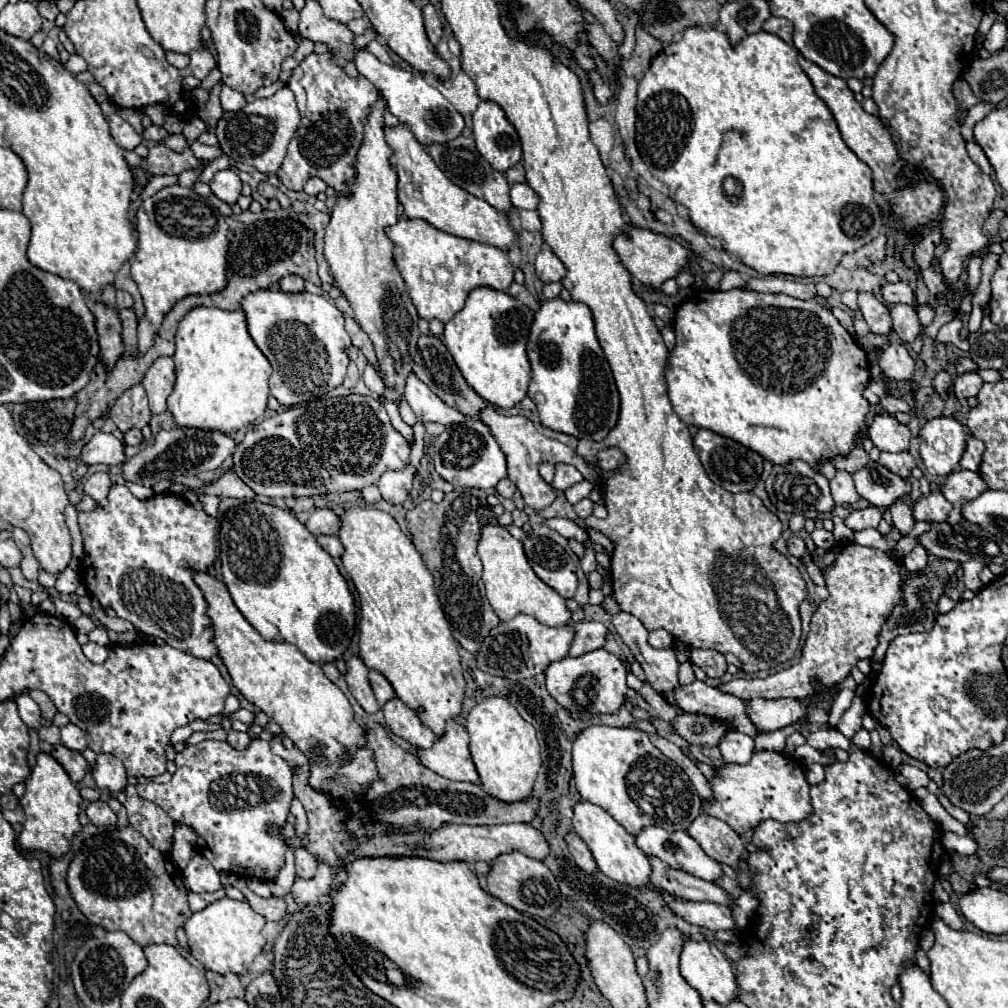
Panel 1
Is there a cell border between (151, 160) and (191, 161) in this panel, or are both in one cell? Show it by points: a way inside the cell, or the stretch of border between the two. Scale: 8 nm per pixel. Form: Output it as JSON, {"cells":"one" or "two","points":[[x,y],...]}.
{"cells":"one","points":[[171,156]]}

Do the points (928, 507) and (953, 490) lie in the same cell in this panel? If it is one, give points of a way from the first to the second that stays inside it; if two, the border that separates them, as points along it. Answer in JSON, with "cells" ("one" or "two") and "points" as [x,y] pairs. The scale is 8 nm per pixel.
{"cells":"two","points":[[940,489],[944,497],[954,506],[947,521]]}

